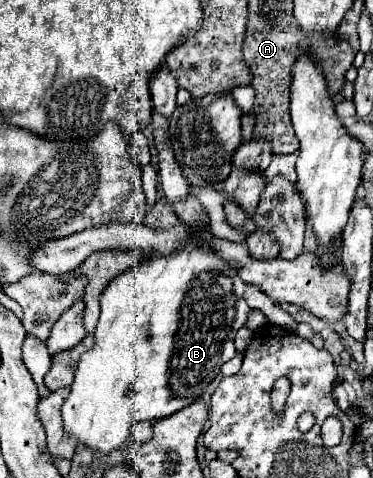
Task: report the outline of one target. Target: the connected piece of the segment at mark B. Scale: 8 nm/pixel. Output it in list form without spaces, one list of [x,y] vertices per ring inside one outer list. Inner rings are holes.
[[[188,244],[188,246],[176,250],[174,254],[168,254],[168,256],[154,254],[154,258],[142,260],[132,270],[126,270],[126,274],[120,274],[118,278],[114,278],[114,282],[110,282],[110,286],[106,286],[106,292],[102,292],[100,296],[101,313],[96,332],[94,332],[94,345],[80,356],[69,396],[62,406],[64,432],[68,436],[76,438],[78,446],[86,446],[90,450],[110,454],[112,450],[116,450],[116,448],[120,448],[122,444],[128,442],[130,428],[132,428],[134,422],[138,422],[138,420],[154,422],[154,420],[160,420],[160,418],[168,418],[174,412],[190,406],[192,402],[196,402],[204,394],[208,384],[220,374],[220,366],[236,354],[234,336],[236,336],[238,328],[242,328],[246,324],[246,318],[250,314],[250,306],[246,304],[246,300],[242,296],[244,286],[246,284],[240,280],[238,272],[232,266],[226,266],[226,262],[218,254],[210,252],[210,248],[206,248],[206,246],[192,246],[192,244]]]

